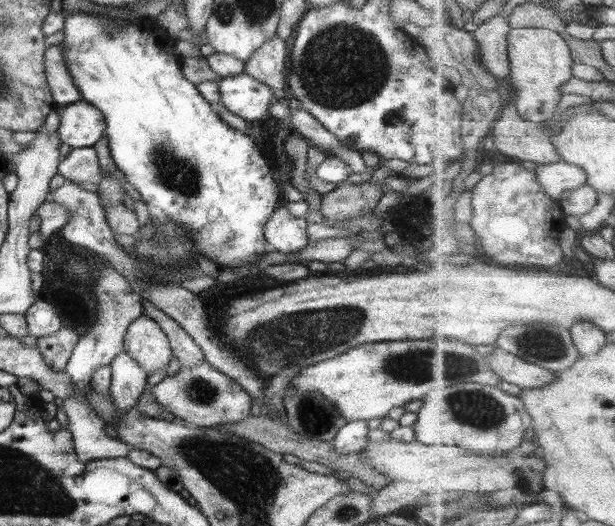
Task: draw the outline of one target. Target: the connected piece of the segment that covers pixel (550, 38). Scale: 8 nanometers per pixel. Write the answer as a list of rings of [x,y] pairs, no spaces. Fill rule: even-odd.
[[[517,28],[510,34],[510,57],[512,60],[511,83],[515,92],[511,98],[518,104],[521,116],[530,121],[544,123],[557,114],[559,102],[561,102],[561,86],[573,78],[573,70],[577,69],[571,42],[561,33],[545,28]]]

